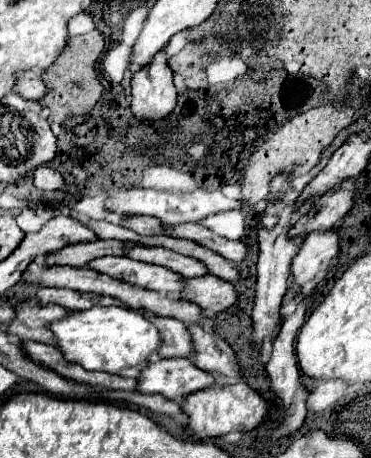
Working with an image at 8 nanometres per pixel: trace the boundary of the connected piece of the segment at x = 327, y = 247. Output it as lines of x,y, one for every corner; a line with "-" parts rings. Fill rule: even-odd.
336,227
326,231
312,231
306,237
306,245
302,245
298,257
294,257
292,267
294,283
302,287
304,283
326,273
332,259
338,257
338,251
340,251
340,235

